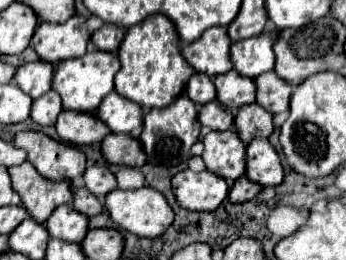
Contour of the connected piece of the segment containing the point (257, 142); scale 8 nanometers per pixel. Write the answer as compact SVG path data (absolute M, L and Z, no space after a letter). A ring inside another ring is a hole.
M255 138L247 146L245 176L251 178L251 182L267 188L267 186L281 184L281 180L283 180L281 174L283 174L283 166L281 166L281 160L279 160L275 148L269 144L269 140Z

